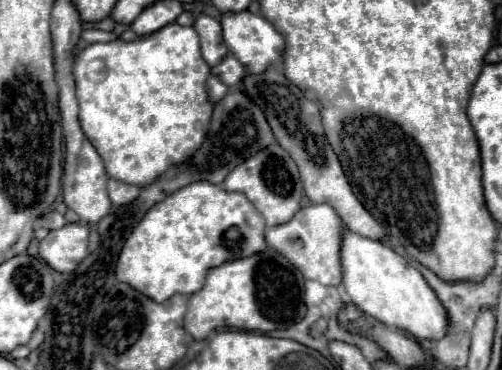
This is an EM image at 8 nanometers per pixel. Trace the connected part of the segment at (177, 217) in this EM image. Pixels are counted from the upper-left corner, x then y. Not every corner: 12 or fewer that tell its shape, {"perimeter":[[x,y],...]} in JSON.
{"perimeter":[[195,181],[145,213],[115,275],[157,303],[263,251],[243,193]]}

